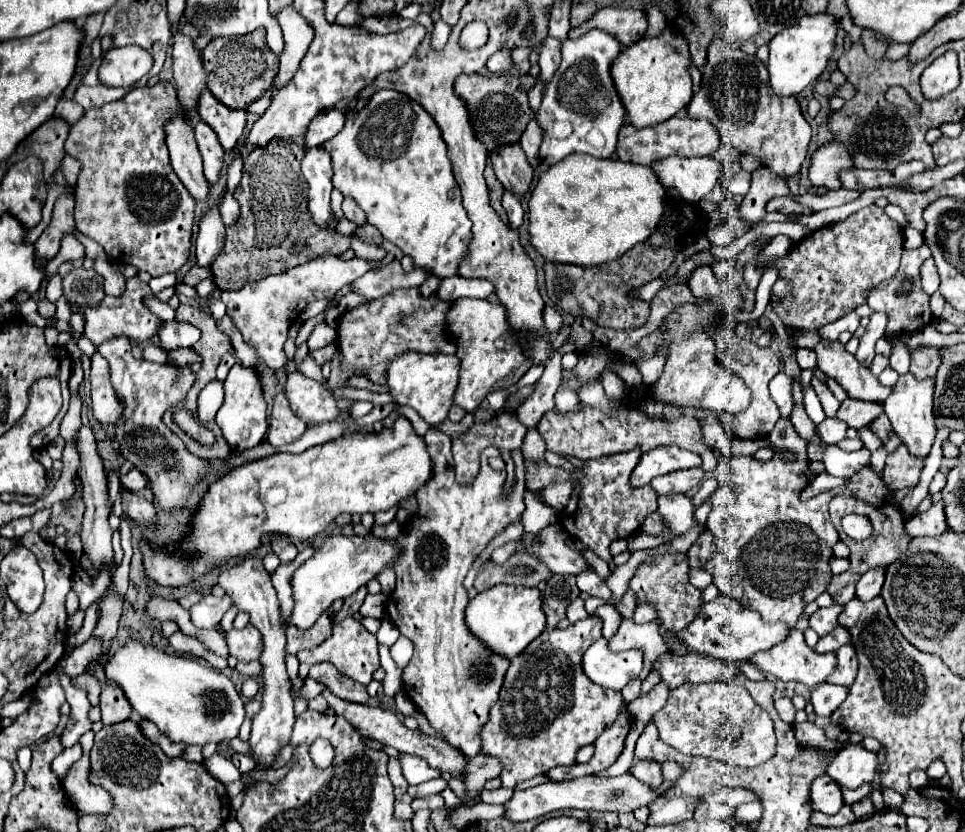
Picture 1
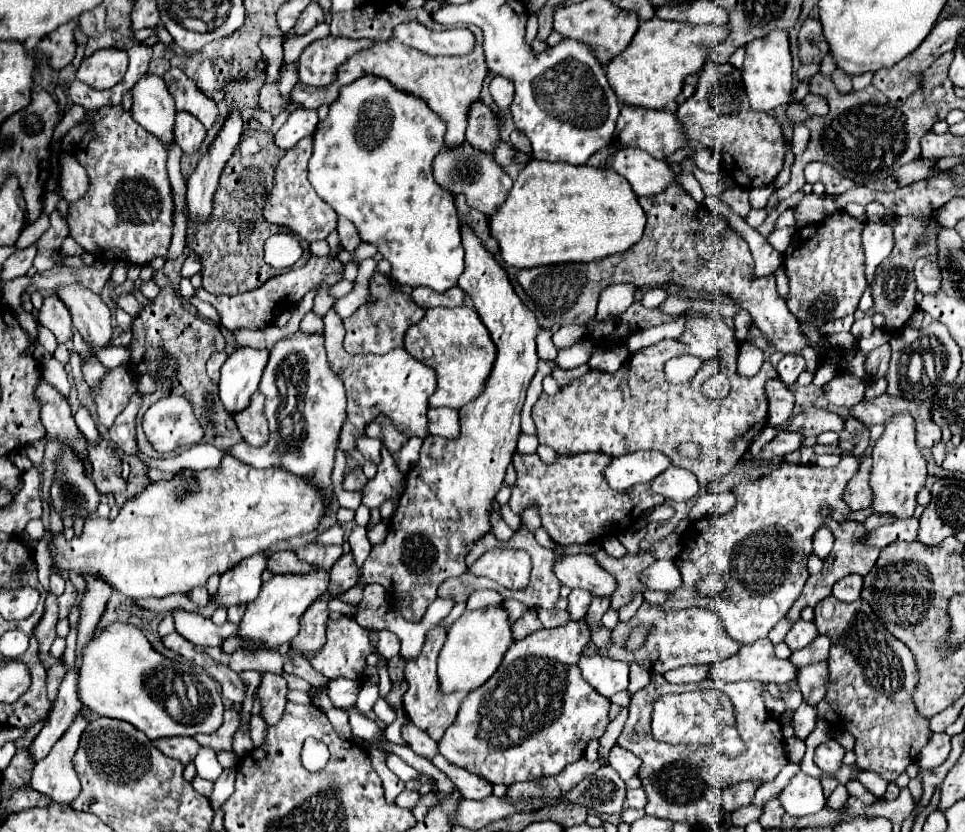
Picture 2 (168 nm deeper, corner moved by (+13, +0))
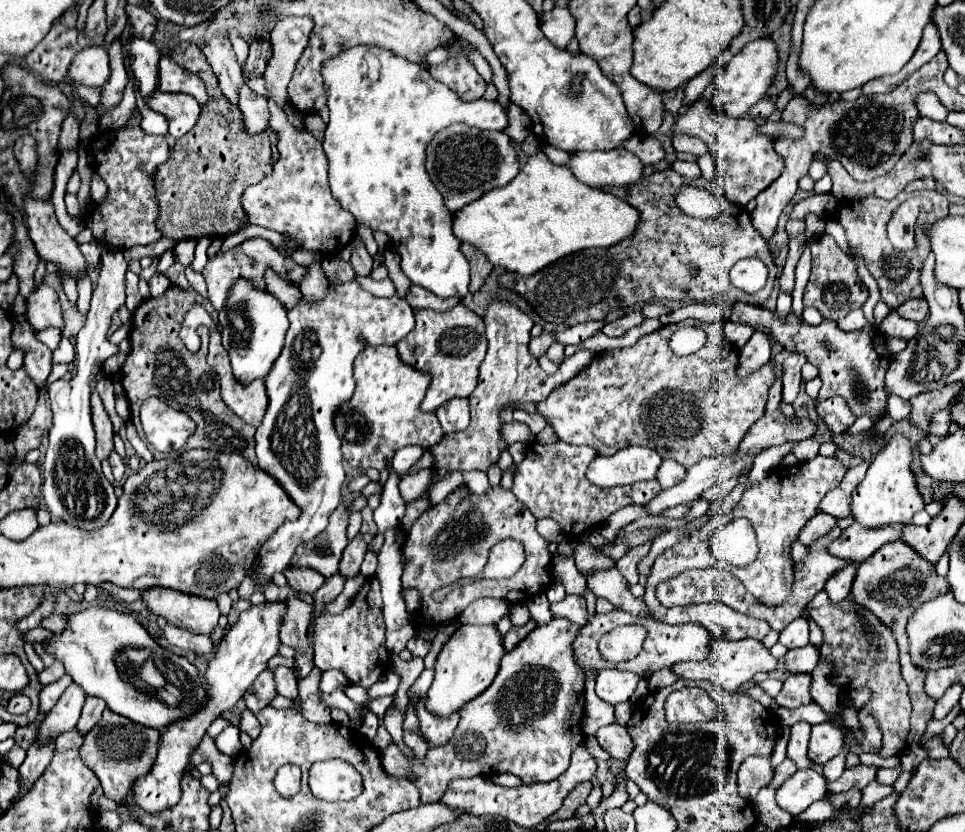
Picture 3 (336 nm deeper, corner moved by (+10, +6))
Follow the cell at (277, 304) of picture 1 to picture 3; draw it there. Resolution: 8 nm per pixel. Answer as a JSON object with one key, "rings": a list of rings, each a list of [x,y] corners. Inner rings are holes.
{"rings":[[[249,238],[245,242],[241,242],[239,246],[223,252],[219,250],[203,268],[203,274],[205,274],[205,280],[207,280],[207,290],[209,290],[209,300],[213,304],[213,308],[221,308],[221,304],[225,304],[225,292],[229,292],[229,284],[233,282],[233,276],[257,276],[257,280],[261,280],[261,288],[265,288],[265,280],[263,280],[263,274],[265,274],[265,268],[271,266],[275,272],[279,272],[287,282],[299,285],[301,278],[305,274],[305,268],[295,264],[291,258],[285,258],[281,256],[275,246],[265,240],[265,238]]]}

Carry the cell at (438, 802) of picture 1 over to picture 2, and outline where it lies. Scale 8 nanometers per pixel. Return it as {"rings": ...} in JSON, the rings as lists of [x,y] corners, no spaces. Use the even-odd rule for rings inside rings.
{"rings":[[[402,790],[400,794],[398,794],[398,798],[396,798],[396,804],[400,806],[400,808],[406,808],[406,810],[412,810],[416,804],[418,804],[418,800],[420,800],[420,794],[418,792],[410,792],[410,790]]]}

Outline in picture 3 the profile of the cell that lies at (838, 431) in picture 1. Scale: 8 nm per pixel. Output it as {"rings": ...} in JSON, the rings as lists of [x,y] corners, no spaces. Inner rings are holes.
{"rings":[[[733,456],[699,460],[697,464],[687,468],[685,480],[681,484],[667,488],[667,490],[661,490],[653,500],[649,500],[649,504],[645,504],[645,510],[649,514],[657,516],[667,508],[691,502],[691,500],[699,498],[703,490],[707,490],[715,484],[721,484],[733,476],[739,476],[739,472],[749,464],[753,464],[751,456],[737,458],[737,460],[733,460]]]}

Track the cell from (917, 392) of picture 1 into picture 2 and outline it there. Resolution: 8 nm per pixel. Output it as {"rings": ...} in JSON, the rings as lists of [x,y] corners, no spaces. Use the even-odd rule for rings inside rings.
{"rings":[[[894,414],[884,422],[884,432],[872,448],[872,476],[870,486],[874,490],[872,508],[876,514],[894,514],[898,518],[910,518],[916,508],[916,494],[926,480],[926,460],[916,446],[916,420],[910,414]]]}

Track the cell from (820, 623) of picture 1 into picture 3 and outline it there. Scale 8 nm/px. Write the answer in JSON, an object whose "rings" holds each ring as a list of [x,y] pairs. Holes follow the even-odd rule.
{"rings":[[[799,616],[797,620],[793,620],[781,634],[779,634],[779,642],[787,648],[801,648],[809,644],[809,620],[805,620],[805,616]]]}

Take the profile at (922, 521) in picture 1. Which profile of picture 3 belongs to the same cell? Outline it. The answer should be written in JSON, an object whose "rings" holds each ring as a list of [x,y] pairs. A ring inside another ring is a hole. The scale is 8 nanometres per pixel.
{"rings":[[[851,524],[849,528],[841,530],[841,536],[829,544],[827,552],[835,558],[861,564],[883,544],[897,540],[901,536],[901,530],[903,526],[889,526],[877,528],[877,532],[865,532],[865,528],[857,528],[857,524]]]}

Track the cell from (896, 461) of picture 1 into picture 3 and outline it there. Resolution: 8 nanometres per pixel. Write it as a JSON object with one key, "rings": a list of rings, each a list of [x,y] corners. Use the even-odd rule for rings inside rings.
{"rings":[[[861,462],[855,468],[849,468],[845,478],[841,480],[841,484],[837,488],[833,488],[831,492],[827,492],[827,496],[821,500],[821,504],[817,506],[819,514],[829,514],[833,518],[845,518],[849,516],[849,500],[853,490],[857,488],[857,484],[865,478],[869,464]]]}

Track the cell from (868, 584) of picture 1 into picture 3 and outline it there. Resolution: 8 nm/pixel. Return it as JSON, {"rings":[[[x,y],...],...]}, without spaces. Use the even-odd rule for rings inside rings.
{"rings":[[[843,566],[841,570],[837,570],[829,582],[825,584],[825,592],[829,596],[829,600],[833,602],[841,602],[849,596],[851,592],[851,584],[853,584],[853,576],[855,576],[855,566]]]}

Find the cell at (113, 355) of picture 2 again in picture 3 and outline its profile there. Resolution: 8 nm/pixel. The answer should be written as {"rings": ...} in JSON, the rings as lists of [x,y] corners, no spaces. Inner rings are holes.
{"rings":[[[83,273],[77,281],[77,290],[77,308],[81,314],[86,315],[90,307],[90,301],[93,292],[91,280],[87,273]]]}

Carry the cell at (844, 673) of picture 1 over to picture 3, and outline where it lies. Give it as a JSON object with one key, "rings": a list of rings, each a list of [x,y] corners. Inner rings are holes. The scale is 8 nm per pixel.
{"rings":[[[789,676],[783,684],[783,690],[775,696],[777,706],[791,710],[813,702],[809,694],[809,684],[811,684],[811,676]]]}

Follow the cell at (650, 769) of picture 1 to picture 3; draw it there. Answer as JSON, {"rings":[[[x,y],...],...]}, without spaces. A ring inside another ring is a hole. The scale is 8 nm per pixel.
{"rings":[[[617,724],[603,726],[603,728],[597,730],[595,738],[597,738],[597,742],[599,742],[613,758],[625,760],[625,758],[631,756],[633,740],[629,738],[625,726],[617,726]]]}

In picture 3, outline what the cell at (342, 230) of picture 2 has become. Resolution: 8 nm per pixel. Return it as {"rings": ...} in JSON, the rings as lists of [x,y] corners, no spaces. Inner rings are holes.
{"rings":[[[355,238],[353,242],[357,242],[357,248],[355,248],[353,256],[351,256],[351,266],[353,266],[355,274],[357,276],[371,276],[371,270],[373,270],[371,254],[365,250],[365,244],[359,238]]]}

